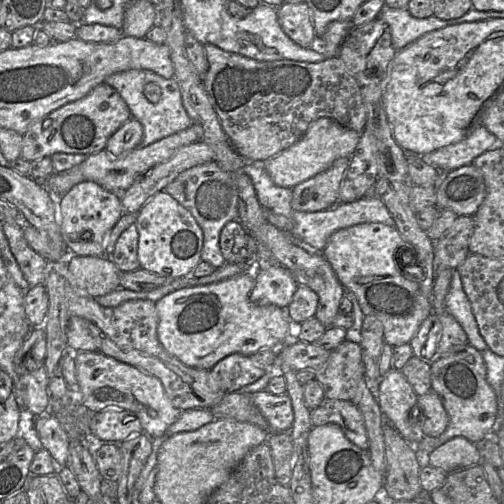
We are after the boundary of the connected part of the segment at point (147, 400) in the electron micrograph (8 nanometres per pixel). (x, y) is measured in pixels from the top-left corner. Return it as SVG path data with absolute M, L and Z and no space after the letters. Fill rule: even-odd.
M100 351L72 353L76 362L78 399L92 413L98 413L105 409L132 411L138 416L143 433L150 438L162 436L167 428L179 418L181 410L173 406L162 383L155 376Z

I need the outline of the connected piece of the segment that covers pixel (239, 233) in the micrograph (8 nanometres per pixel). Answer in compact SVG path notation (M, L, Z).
M239 220L229 221L223 226L219 246L226 263L247 265L246 229Z

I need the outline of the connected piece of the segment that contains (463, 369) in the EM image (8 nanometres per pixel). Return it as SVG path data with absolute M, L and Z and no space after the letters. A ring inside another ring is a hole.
M468 344L462 351L436 357L431 362L431 387L441 399L449 416L446 430L438 437L424 435L412 444L421 457L427 457L434 449L454 437L464 437L480 443L496 428L497 399L486 379L486 365L482 353Z

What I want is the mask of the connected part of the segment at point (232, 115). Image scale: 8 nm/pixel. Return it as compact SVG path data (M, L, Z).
M204 44L204 49L209 64L203 78L205 88L222 129L247 162L264 163L296 143L309 125L322 117L331 118L360 134L366 126L367 112L360 88L338 56L317 63L287 59L258 61L222 50L213 44Z

